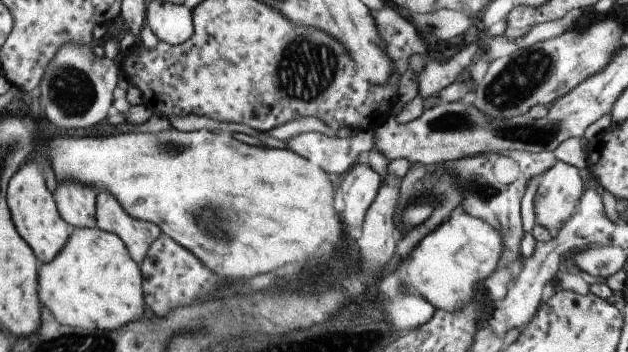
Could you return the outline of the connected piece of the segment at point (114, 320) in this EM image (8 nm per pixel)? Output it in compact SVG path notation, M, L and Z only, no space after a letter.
M96 227L73 229L58 255L50 263L38 265L37 271L38 301L52 313L59 325L84 330L110 331L142 317L147 312L142 297L142 275L138 265L132 261L126 247L116 235Z

